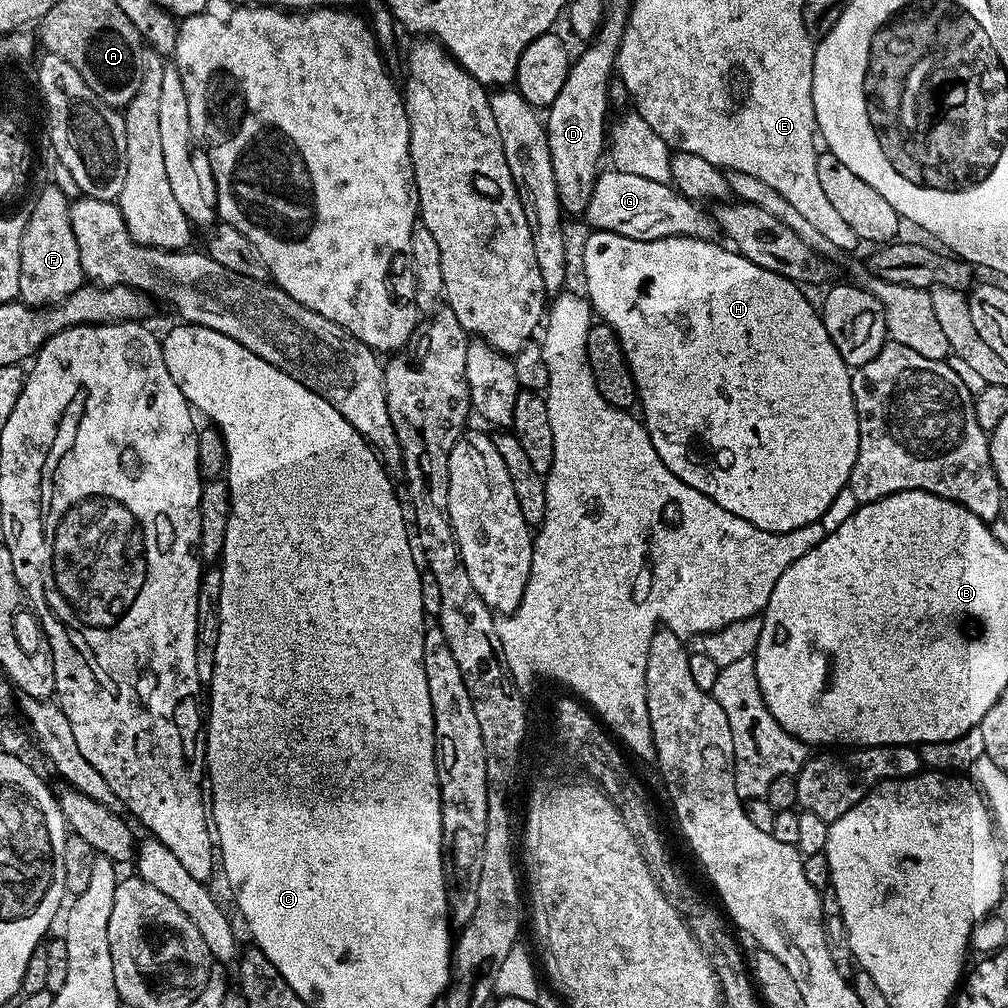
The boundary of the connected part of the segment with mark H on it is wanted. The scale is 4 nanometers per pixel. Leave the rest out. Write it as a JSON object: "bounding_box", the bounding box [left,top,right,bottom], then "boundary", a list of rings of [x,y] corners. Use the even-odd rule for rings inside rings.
{"bounding_box":[585,231,860,532],"boundary":[[[593,231],[586,242],[585,248],[586,286],[588,287],[586,299],[588,303],[591,304],[593,313],[595,313],[603,323],[611,326],[614,330],[614,334],[618,338],[618,342],[622,346],[624,357],[628,363],[628,369],[636,383],[639,411],[644,411],[644,416],[642,415],[644,429],[650,434],[650,442],[654,442],[654,450],[658,450],[658,458],[661,462],[664,463],[679,480],[686,482],[686,486],[698,490],[698,494],[706,494],[706,498],[718,502],[718,506],[722,506],[722,510],[730,510],[730,514],[734,514],[738,518],[750,522],[755,528],[760,528],[764,532],[793,532],[807,524],[815,524],[823,521],[825,519],[823,516],[831,510],[832,503],[839,498],[840,491],[843,493],[848,487],[848,479],[852,473],[852,467],[858,458],[858,438],[860,437],[860,417],[856,414],[854,398],[852,397],[852,372],[847,362],[842,358],[842,354],[838,354],[834,342],[830,342],[830,334],[826,334],[824,318],[818,311],[817,305],[815,308],[815,306],[804,297],[805,289],[801,287],[797,281],[788,280],[784,276],[774,274],[770,270],[766,270],[762,266],[750,262],[745,256],[741,256],[739,251],[733,250],[731,247],[729,248],[730,249],[723,248],[720,242],[716,240],[699,240],[698,238],[690,238],[689,236],[667,236],[661,240],[635,240],[634,238],[619,236],[613,232]]]}

